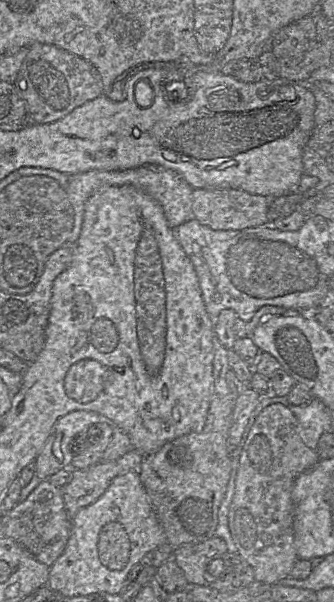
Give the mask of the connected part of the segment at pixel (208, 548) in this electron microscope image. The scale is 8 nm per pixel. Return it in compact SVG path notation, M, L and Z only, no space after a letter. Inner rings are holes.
M214 536L198 544L185 544L174 550L173 560L182 569L189 585L208 585L205 572L211 559L228 551L226 542Z

